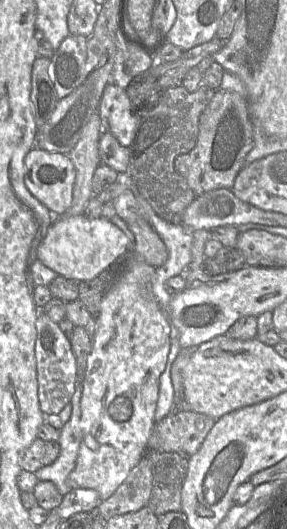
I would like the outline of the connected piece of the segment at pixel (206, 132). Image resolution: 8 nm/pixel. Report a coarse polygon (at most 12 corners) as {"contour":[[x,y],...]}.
{"contour":[[220,88],[175,170],[231,189],[253,146],[248,100]]}

